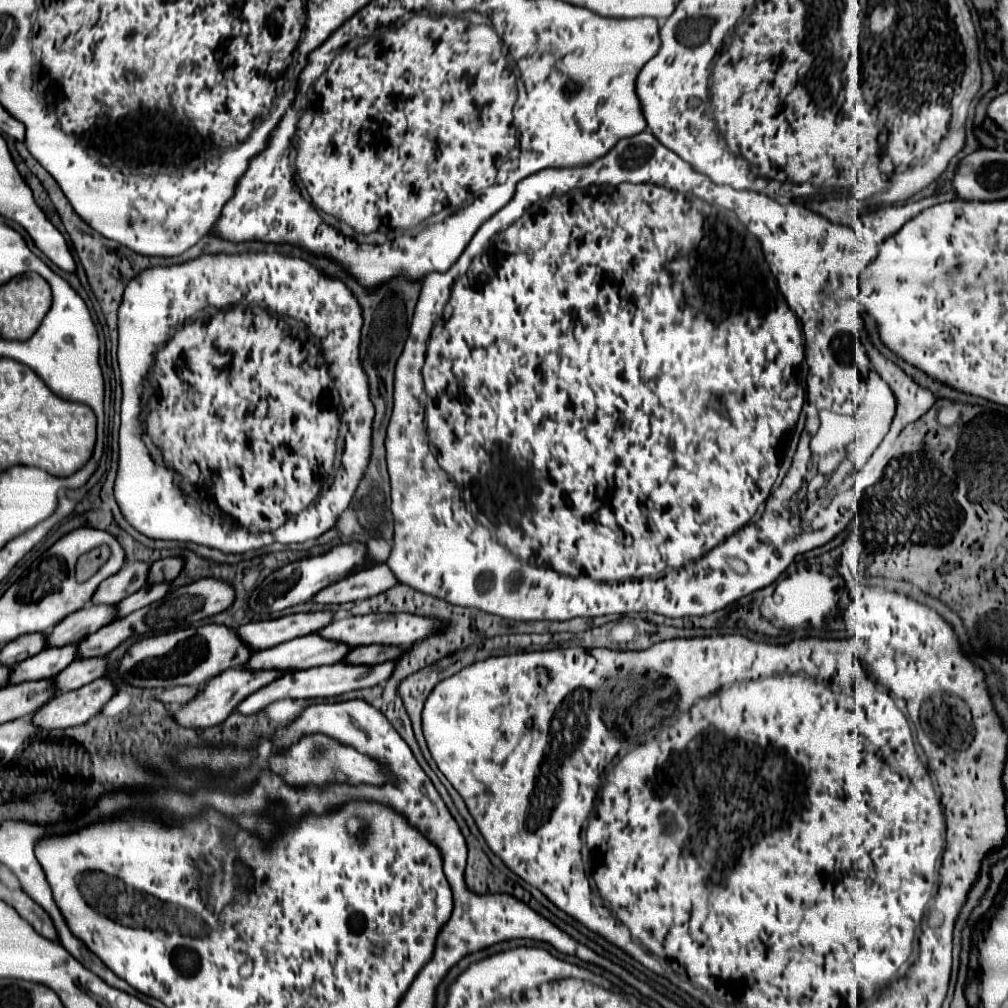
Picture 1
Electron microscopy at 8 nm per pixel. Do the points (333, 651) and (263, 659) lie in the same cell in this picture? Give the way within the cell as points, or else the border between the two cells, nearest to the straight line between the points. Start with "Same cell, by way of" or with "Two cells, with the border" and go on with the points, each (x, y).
Same cell, by way of (298, 663)

